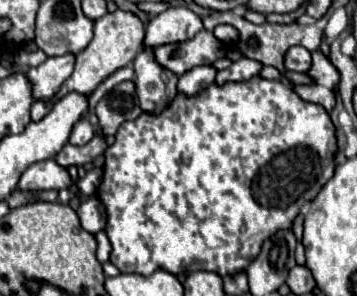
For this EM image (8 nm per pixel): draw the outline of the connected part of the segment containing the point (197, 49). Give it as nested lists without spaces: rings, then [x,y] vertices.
[[[200,30],[192,40],[186,40],[184,44],[166,44],[154,50],[158,64],[172,70],[176,76],[200,64],[214,64],[224,54],[224,44],[210,30]]]

